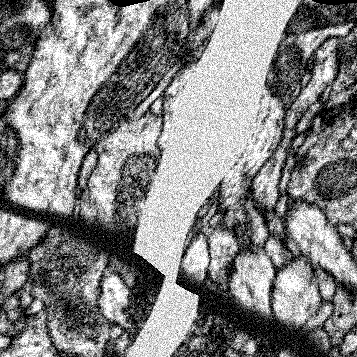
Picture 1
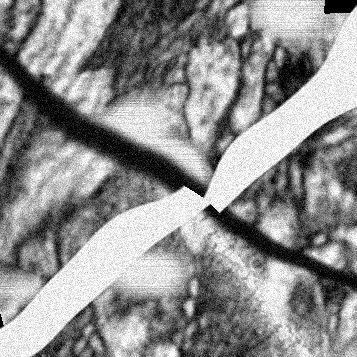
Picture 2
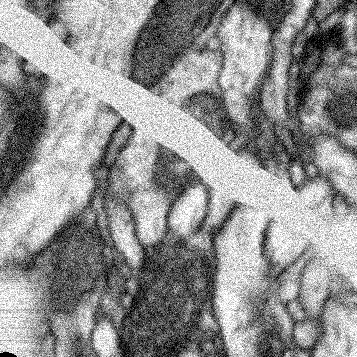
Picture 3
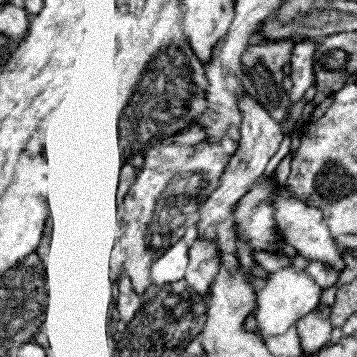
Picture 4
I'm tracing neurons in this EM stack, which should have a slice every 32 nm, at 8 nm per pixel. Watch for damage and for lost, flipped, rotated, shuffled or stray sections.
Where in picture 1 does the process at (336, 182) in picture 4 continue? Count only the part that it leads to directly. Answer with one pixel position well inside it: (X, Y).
(352, 183)

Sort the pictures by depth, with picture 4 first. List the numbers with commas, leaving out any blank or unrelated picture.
4, 1, 3, 2

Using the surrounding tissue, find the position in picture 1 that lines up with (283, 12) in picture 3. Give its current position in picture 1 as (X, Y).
(299, 87)

